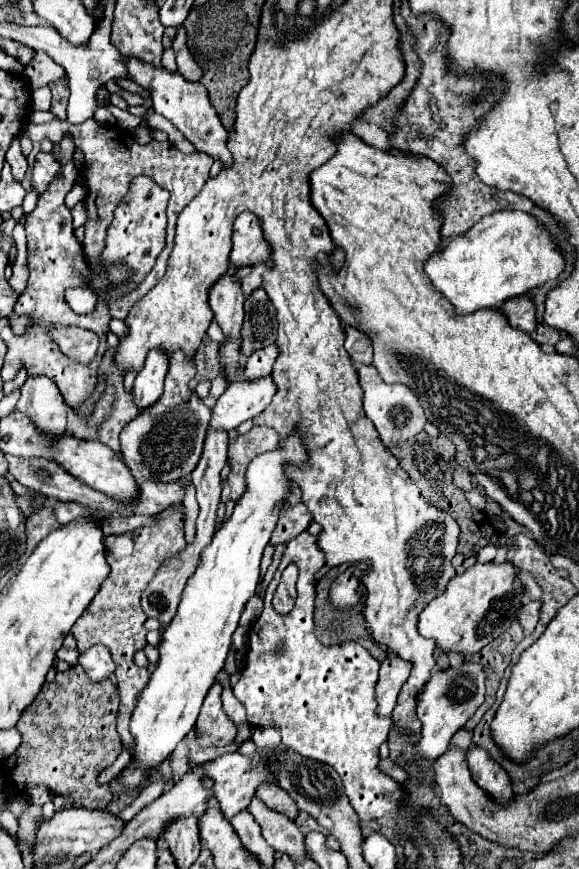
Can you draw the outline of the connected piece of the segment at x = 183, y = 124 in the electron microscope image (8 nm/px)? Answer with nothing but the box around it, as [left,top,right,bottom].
[124,57,232,167]

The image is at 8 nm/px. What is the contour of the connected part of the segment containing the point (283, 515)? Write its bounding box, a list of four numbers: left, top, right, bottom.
[270,503,312,545]

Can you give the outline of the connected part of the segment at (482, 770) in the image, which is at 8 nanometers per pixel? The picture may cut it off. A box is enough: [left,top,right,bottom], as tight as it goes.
[468,747,514,805]

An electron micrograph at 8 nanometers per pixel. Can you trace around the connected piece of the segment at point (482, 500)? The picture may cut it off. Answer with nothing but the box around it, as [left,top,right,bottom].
[466,487,486,509]

